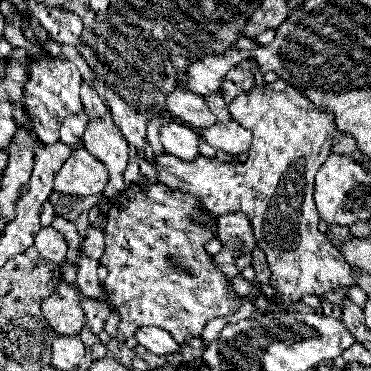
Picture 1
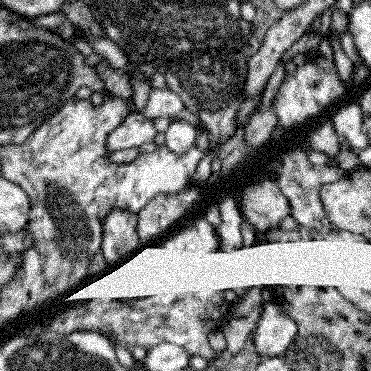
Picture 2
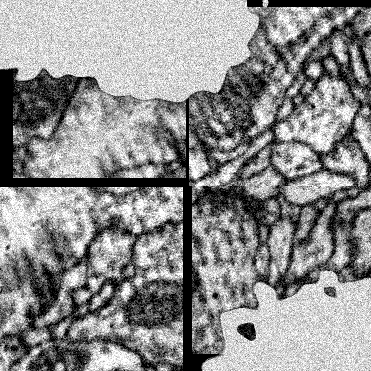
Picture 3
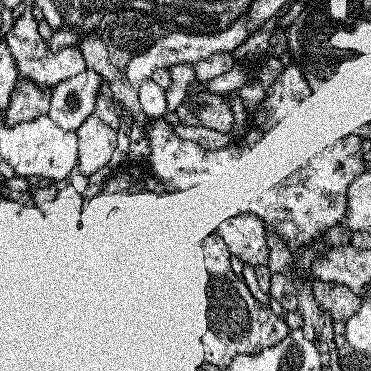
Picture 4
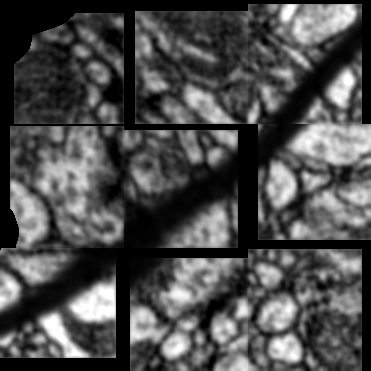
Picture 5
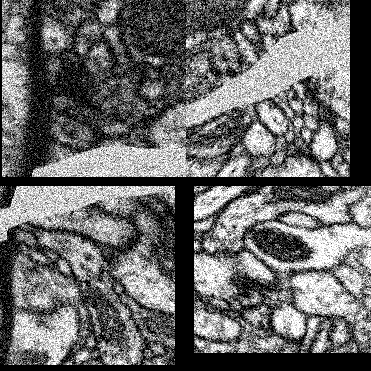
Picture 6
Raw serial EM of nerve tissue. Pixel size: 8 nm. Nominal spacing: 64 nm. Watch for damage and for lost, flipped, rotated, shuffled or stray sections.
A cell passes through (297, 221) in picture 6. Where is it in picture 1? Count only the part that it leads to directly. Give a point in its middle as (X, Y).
(53, 89)

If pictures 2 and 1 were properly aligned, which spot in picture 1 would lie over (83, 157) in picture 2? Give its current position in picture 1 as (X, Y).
(270, 148)

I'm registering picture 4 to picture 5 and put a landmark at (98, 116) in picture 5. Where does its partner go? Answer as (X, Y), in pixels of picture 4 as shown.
(287, 74)

